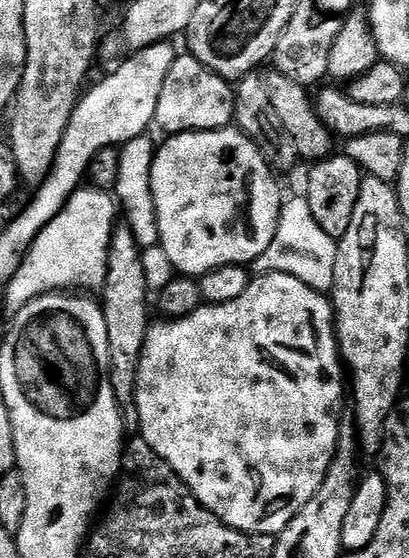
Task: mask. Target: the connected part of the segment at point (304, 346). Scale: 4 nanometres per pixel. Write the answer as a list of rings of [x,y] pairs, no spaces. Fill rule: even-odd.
[[[261,274],[253,277],[252,282],[246,288],[246,292],[242,292],[242,296],[238,296],[238,300],[230,300],[230,304],[214,304],[213,306],[201,304],[197,310],[190,312],[190,316],[159,321],[160,322],[153,321],[148,327],[146,344],[142,348],[140,367],[138,368],[136,407],[138,408],[138,420],[140,421],[138,427],[139,437],[144,438],[146,444],[150,444],[150,448],[154,448],[154,452],[158,452],[158,456],[162,460],[166,460],[166,464],[170,464],[170,468],[173,472],[190,488],[192,495],[195,496],[206,509],[210,512],[214,512],[214,516],[218,516],[218,520],[222,520],[230,528],[241,530],[247,534],[270,534],[279,536],[281,532],[288,527],[290,520],[294,520],[294,516],[297,512],[311,500],[314,496],[314,492],[318,492],[318,488],[330,468],[332,458],[336,454],[336,445],[340,439],[340,427],[342,425],[342,419],[340,419],[340,401],[342,401],[343,398],[345,401],[346,398],[346,367],[340,357],[340,343],[336,341],[336,320],[329,295],[310,288],[306,284],[302,284],[302,280],[298,280],[294,276],[286,276],[285,274]]]

